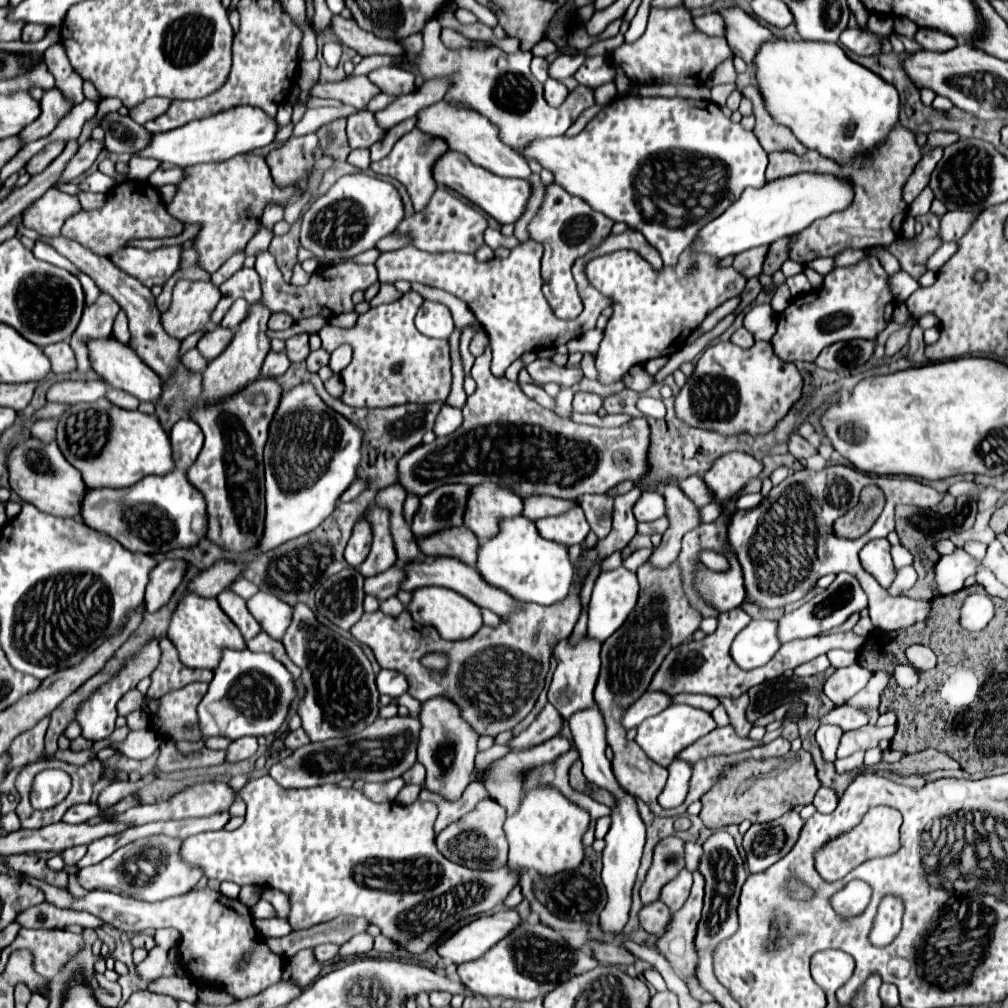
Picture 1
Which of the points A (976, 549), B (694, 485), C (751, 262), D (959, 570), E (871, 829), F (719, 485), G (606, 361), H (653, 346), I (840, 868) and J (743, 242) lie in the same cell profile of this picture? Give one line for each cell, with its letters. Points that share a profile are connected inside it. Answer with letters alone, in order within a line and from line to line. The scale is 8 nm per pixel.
A
B
C
D
E I
F
G H
J

